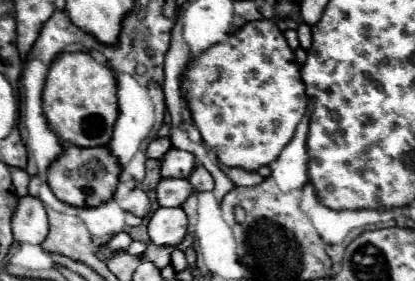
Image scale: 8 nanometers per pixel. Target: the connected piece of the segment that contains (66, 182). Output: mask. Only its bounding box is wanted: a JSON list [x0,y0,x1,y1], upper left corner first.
[47,146,121,208]

